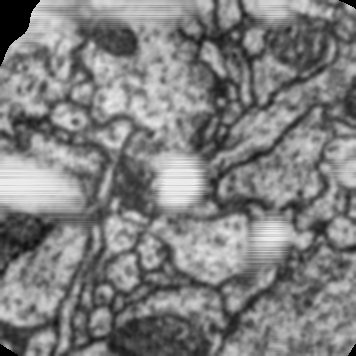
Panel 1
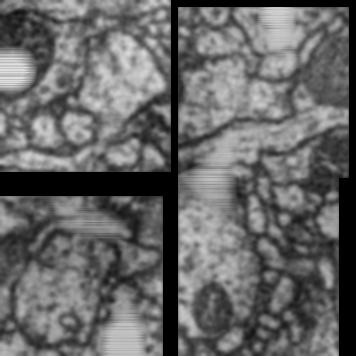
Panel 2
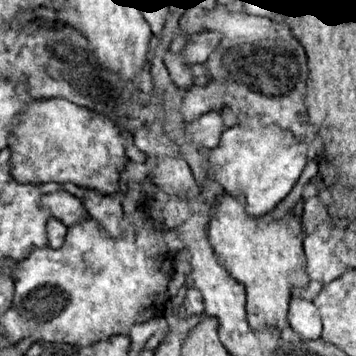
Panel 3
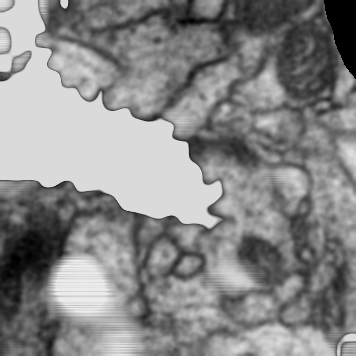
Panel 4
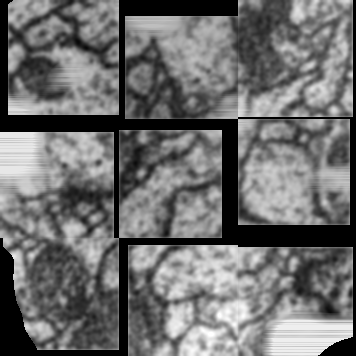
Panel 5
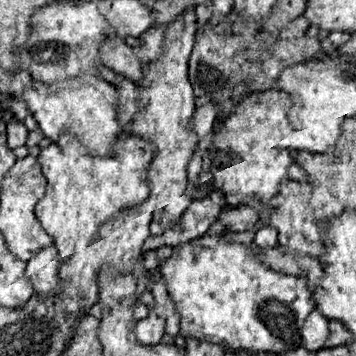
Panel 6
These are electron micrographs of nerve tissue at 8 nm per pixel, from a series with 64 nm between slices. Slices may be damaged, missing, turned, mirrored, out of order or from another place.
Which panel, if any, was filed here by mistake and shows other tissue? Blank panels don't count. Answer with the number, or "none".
none

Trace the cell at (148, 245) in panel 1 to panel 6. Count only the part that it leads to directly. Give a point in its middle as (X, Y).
(124, 89)

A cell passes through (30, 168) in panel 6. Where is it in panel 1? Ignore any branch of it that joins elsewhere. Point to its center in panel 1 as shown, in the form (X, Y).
(333, 200)

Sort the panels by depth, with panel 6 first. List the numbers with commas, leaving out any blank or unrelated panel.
6, 5, 4, 3, 2, 1

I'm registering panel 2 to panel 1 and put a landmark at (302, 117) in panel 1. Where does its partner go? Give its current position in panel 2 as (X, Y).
(278, 117)

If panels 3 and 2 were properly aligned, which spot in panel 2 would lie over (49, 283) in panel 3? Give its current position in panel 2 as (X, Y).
(194, 305)

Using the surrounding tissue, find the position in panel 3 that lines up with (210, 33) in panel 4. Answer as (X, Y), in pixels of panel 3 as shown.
(274, 310)

